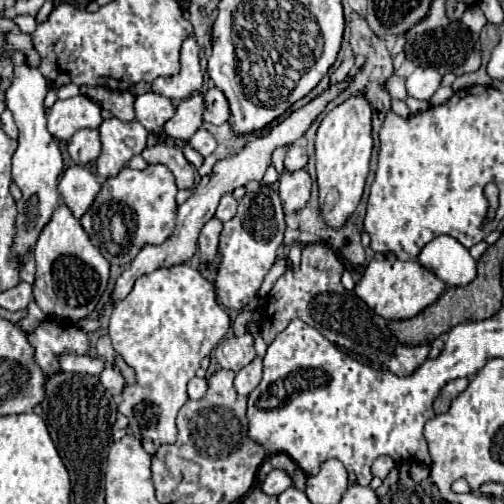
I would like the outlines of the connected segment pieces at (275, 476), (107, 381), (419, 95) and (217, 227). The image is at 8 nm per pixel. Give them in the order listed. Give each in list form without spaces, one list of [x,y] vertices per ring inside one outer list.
[[[276,468],[262,480],[262,490],[272,496],[280,496],[290,486],[292,486],[290,474],[284,470],[276,470]]]
[[[106,366],[106,368],[104,368],[104,372],[102,372],[102,376],[100,376],[100,382],[102,382],[104,388],[110,390],[116,398],[122,394],[122,390],[124,390],[124,386],[126,386],[122,374],[120,374],[118,370],[114,370],[112,366]]]
[[[416,68],[406,78],[406,90],[408,96],[416,100],[430,100],[430,96],[440,88],[442,76],[432,68]]]
[[[216,216],[210,218],[204,224],[202,232],[200,232],[198,246],[200,246],[200,252],[202,252],[202,260],[208,262],[208,264],[212,264],[216,254],[218,254],[218,236],[220,236],[220,232],[222,232],[222,222]]]

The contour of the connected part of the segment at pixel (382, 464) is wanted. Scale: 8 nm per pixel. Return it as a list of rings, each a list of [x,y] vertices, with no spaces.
[[[380,456],[380,458],[376,458],[376,460],[372,462],[372,474],[384,480],[386,474],[388,474],[394,466],[396,466],[396,462],[394,462],[392,458],[384,458],[384,456]]]

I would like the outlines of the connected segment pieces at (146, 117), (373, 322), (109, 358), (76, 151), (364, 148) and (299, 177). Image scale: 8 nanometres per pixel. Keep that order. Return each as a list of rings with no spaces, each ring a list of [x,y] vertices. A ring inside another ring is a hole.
[[[146,92],[136,96],[134,100],[136,120],[152,134],[152,130],[160,130],[160,126],[172,118],[174,106],[166,96],[160,96],[156,92]]]
[[[306,244],[302,248],[302,264],[298,270],[288,270],[276,280],[268,294],[266,316],[260,324],[260,334],[266,344],[270,344],[276,334],[280,334],[290,320],[300,318],[324,334],[332,344],[344,350],[352,350],[368,358],[374,364],[386,366],[396,376],[410,376],[428,358],[430,346],[400,346],[388,332],[386,320],[372,314],[370,308],[340,282],[344,264],[338,260],[332,248],[326,244]]]
[[[102,334],[100,336],[100,340],[96,344],[96,350],[98,350],[98,356],[102,356],[106,362],[112,362],[114,364],[116,358],[118,358],[118,354],[112,348],[112,342],[110,342],[110,336],[108,334]]]
[[[96,128],[78,130],[72,136],[72,140],[68,142],[68,152],[70,152],[72,160],[78,164],[88,164],[88,162],[96,160],[100,150],[102,150],[102,144],[100,144],[100,134]]]
[[[366,94],[350,96],[324,116],[316,134],[316,172],[320,186],[320,208],[328,226],[340,228],[358,206],[368,178],[372,148],[372,106]],[[328,194],[338,194],[338,200],[332,206],[324,206]]]
[[[306,170],[282,172],[278,184],[280,184],[280,198],[284,202],[286,214],[302,210],[306,206],[306,202],[310,200],[312,180]]]

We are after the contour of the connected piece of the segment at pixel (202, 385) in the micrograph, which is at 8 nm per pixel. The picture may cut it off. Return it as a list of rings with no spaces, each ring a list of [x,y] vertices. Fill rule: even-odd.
[[[194,376],[194,378],[188,382],[188,396],[190,396],[190,398],[202,398],[204,394],[206,394],[206,380]]]

